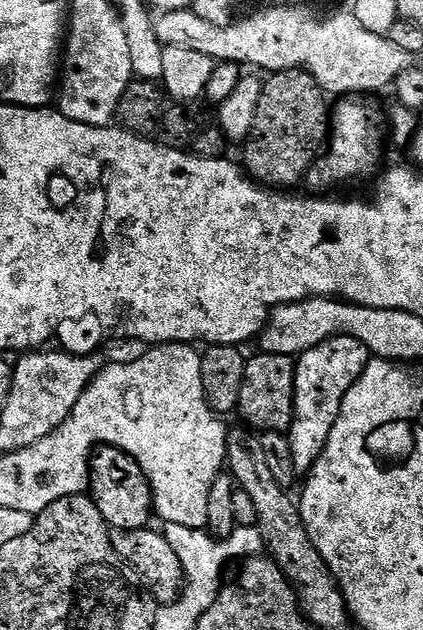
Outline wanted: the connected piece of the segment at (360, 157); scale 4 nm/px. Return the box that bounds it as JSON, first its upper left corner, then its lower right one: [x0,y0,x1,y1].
[307,97,382,193]

